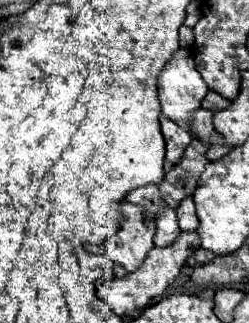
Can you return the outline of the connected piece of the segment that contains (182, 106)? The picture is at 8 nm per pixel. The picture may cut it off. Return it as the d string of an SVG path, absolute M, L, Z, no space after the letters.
M186 48L174 52L158 76L158 96L162 112L176 124L190 126L190 116L200 108L208 86L202 80L192 54Z

